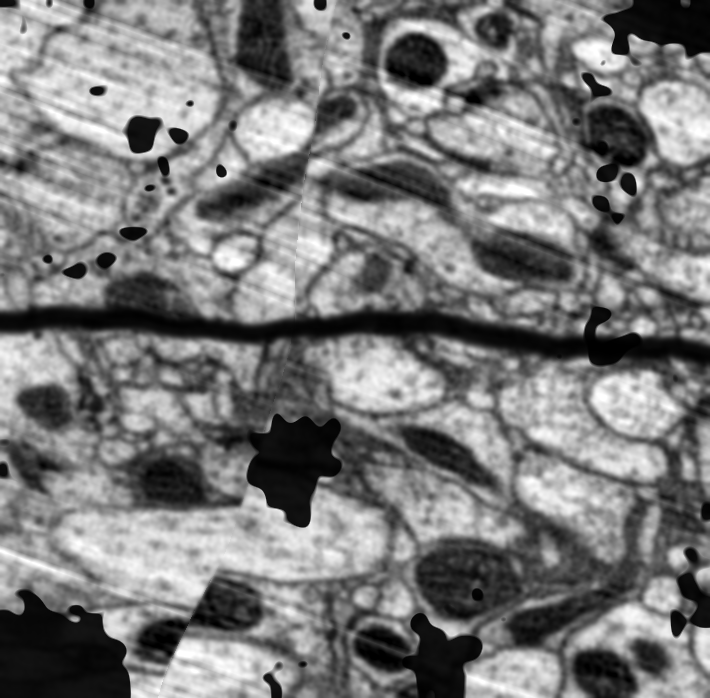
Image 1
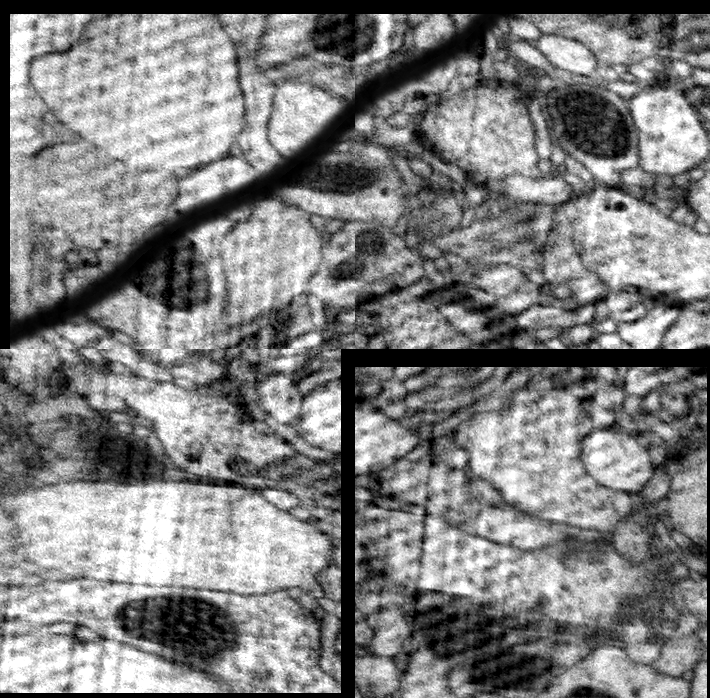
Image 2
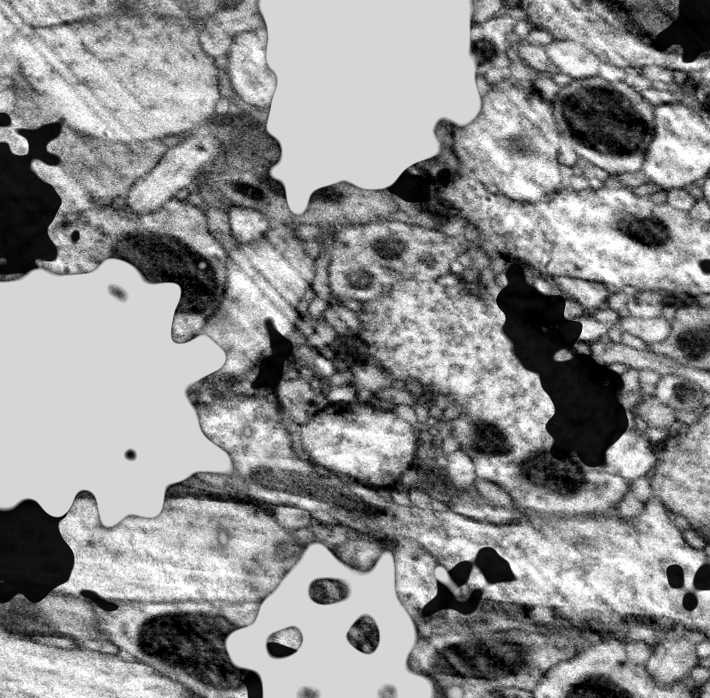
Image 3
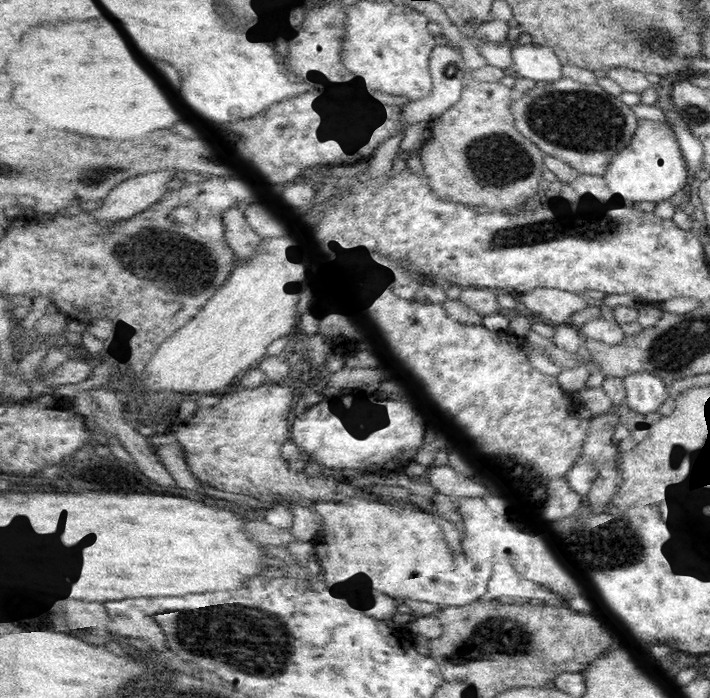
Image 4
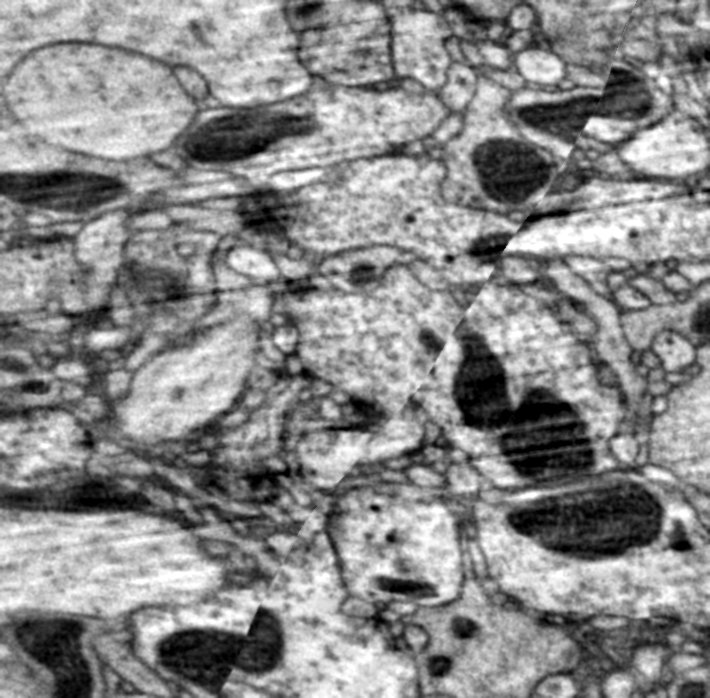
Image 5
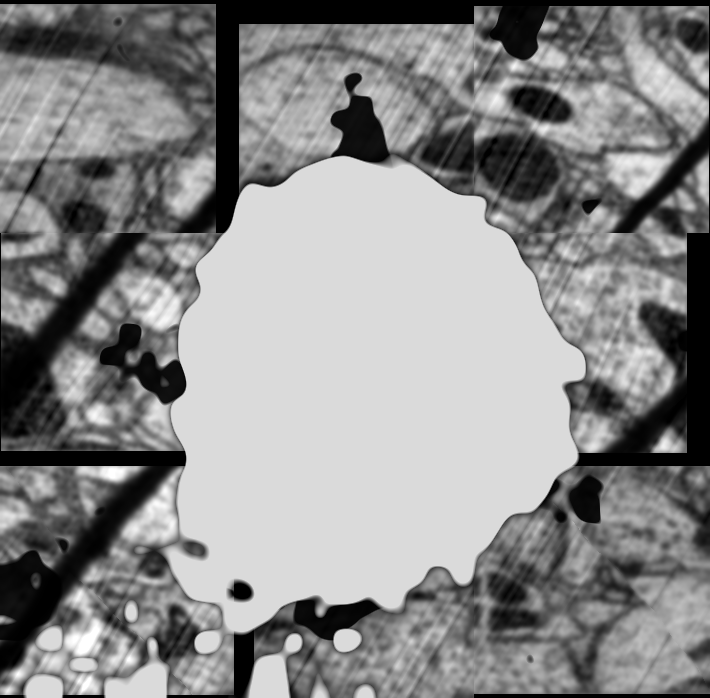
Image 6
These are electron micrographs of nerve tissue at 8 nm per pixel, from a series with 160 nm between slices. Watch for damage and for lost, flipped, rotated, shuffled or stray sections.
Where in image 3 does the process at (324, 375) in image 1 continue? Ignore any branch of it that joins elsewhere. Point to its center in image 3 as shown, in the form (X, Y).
(375, 446)

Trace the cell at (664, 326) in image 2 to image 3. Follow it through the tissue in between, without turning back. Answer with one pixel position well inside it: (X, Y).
(652, 331)

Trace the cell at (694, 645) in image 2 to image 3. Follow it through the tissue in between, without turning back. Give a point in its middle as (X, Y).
(672, 661)

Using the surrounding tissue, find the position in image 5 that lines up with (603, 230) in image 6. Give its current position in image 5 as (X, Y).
(605, 207)

